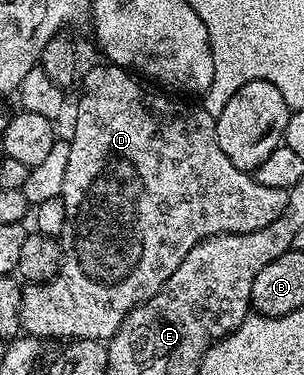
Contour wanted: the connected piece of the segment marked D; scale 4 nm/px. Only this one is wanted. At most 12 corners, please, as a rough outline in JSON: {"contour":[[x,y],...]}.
{"contour":[[93,66],[38,340],[113,338],[195,244],[288,190],[204,105]]}

